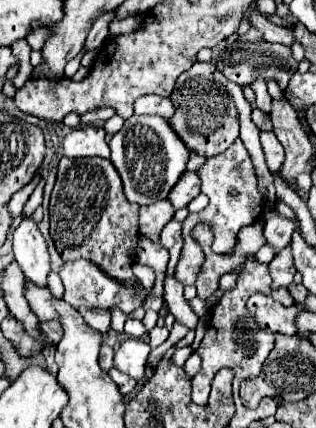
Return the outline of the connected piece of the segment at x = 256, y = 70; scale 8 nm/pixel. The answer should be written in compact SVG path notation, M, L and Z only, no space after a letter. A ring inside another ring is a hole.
M234 42L232 46L226 46L220 56L216 58L216 68L232 82L246 86L250 84L254 78L264 78L264 80L278 80L280 88L286 88L290 76L296 72L298 62L292 56L292 50L284 44L270 44L270 42L258 42L258 44L238 44Z

